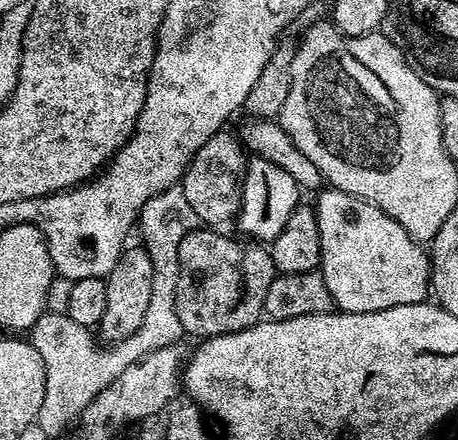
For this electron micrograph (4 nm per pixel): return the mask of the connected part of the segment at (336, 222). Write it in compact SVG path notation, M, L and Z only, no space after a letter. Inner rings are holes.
M328 187L320 191L313 201L317 230L321 234L319 268L334 300L334 307L341 312L376 312L393 306L421 304L428 299L431 286L431 262L424 245L413 239L397 221L389 218L377 206L353 194Z

